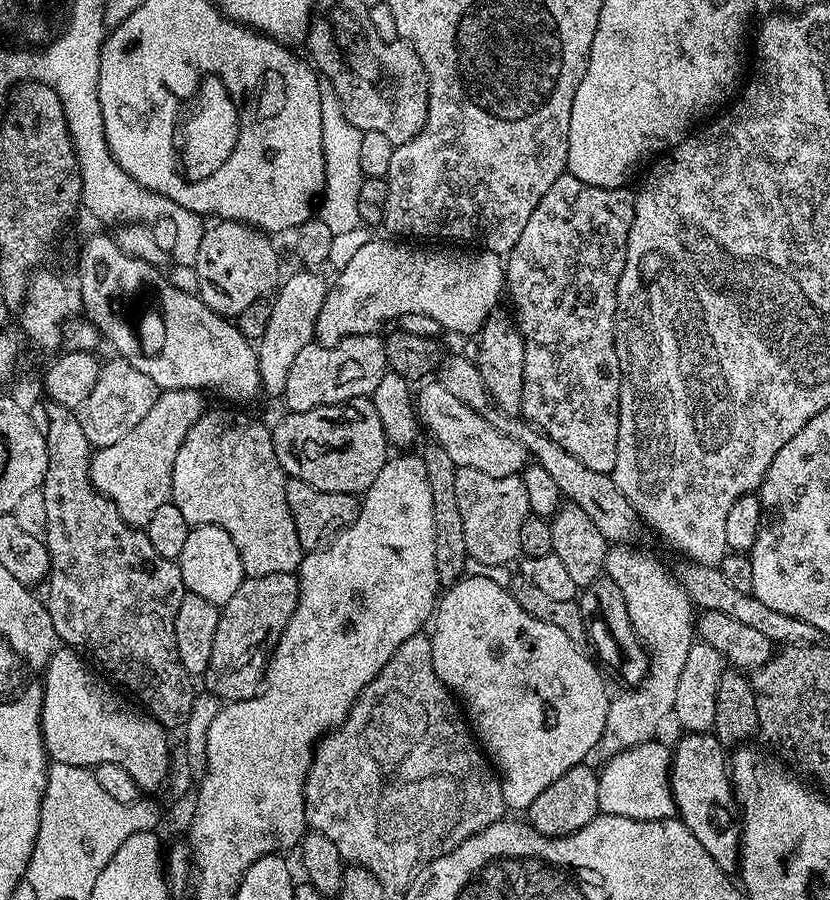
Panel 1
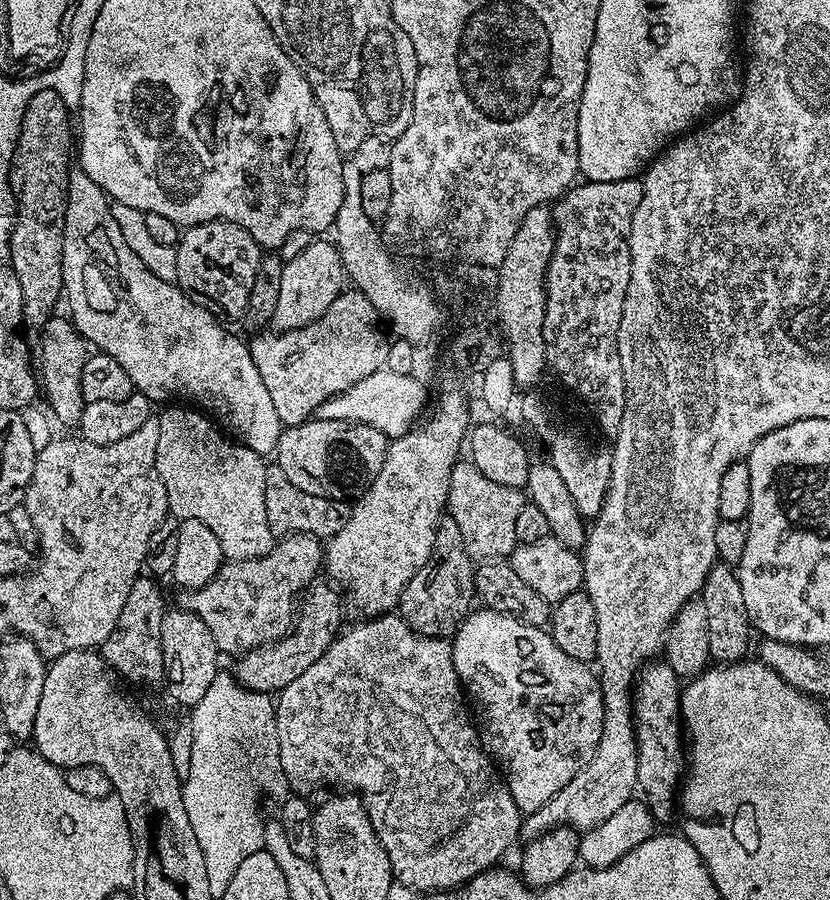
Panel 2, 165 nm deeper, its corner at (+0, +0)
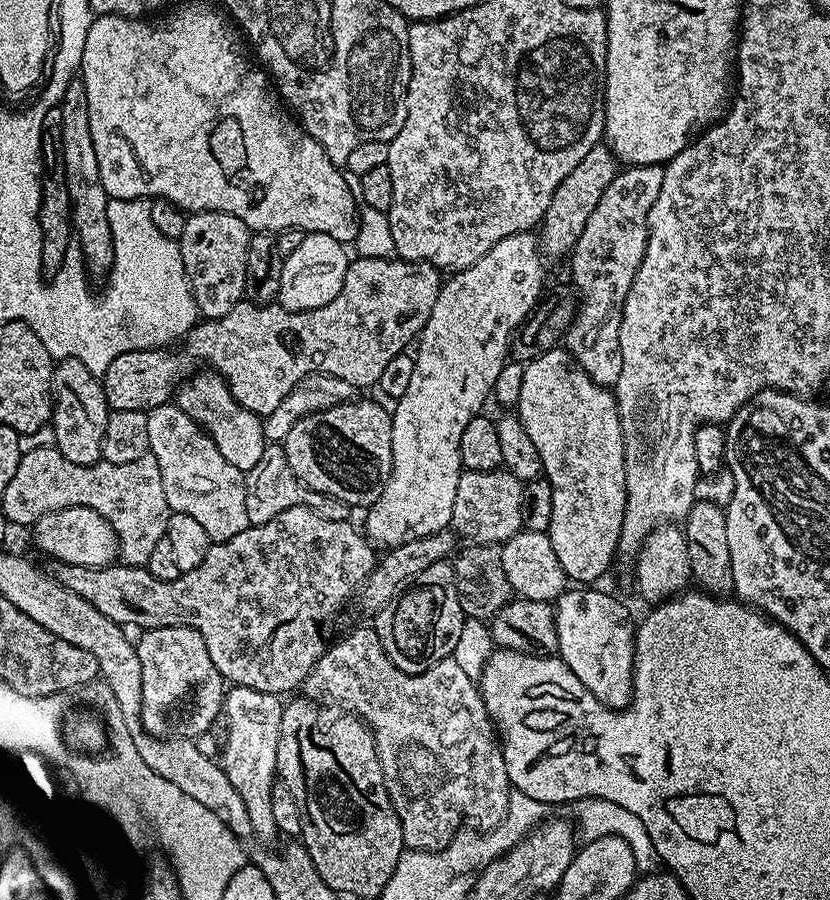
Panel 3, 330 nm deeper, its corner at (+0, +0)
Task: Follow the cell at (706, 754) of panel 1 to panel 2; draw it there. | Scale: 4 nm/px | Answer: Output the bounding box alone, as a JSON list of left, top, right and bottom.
[634,662,686,822]

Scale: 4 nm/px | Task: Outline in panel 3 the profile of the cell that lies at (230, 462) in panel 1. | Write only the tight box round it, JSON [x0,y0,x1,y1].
[147,402,250,542]

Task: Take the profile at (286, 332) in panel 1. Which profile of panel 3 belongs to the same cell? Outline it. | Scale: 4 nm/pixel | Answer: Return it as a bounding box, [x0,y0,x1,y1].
[279,234,350,312]

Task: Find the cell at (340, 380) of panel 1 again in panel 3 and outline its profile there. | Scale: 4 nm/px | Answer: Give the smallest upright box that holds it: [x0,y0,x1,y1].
[102,256,441,418]

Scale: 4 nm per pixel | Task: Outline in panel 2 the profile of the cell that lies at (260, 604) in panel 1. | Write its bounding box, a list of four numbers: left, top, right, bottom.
[234,582,341,693]

